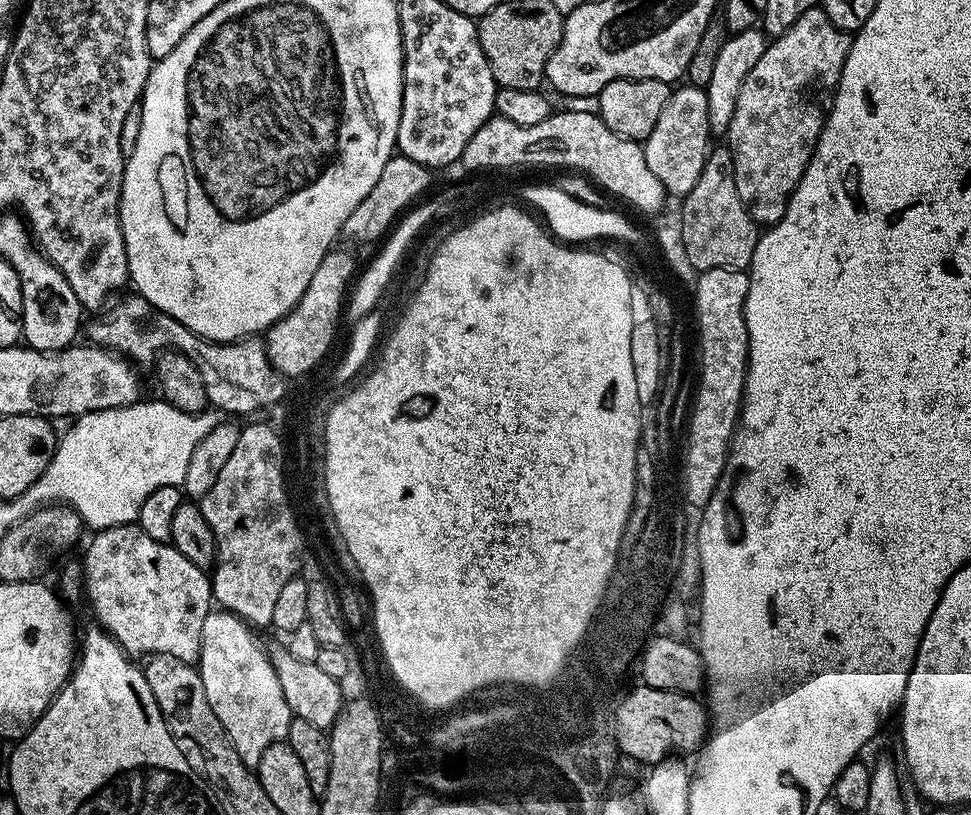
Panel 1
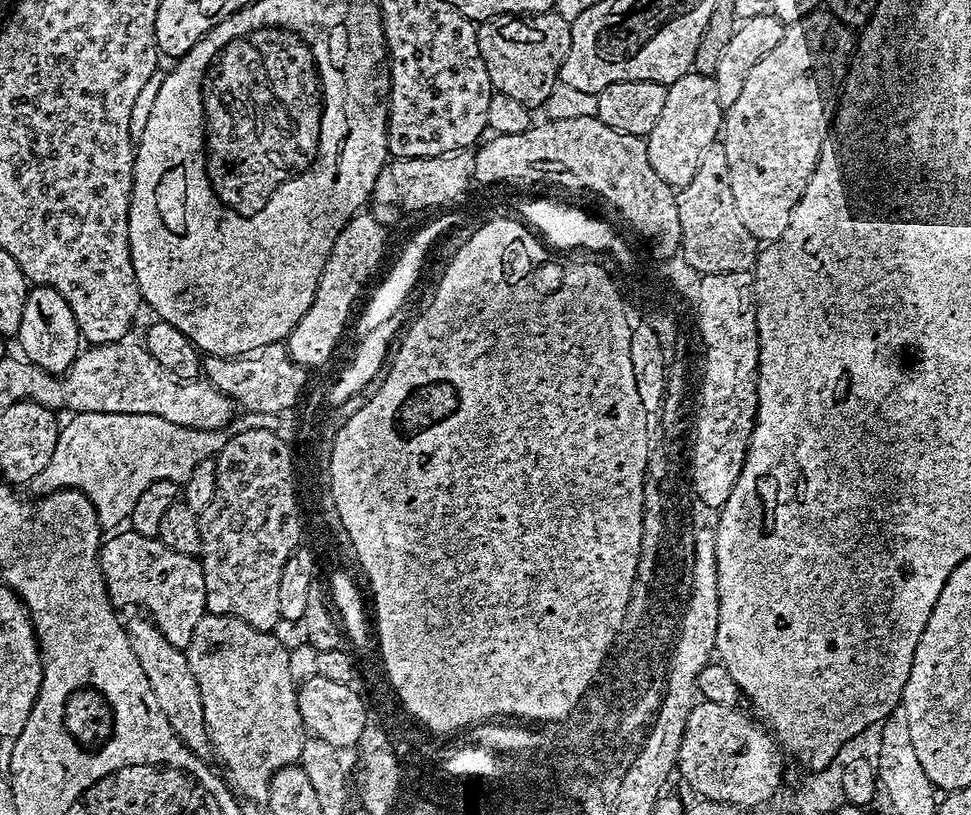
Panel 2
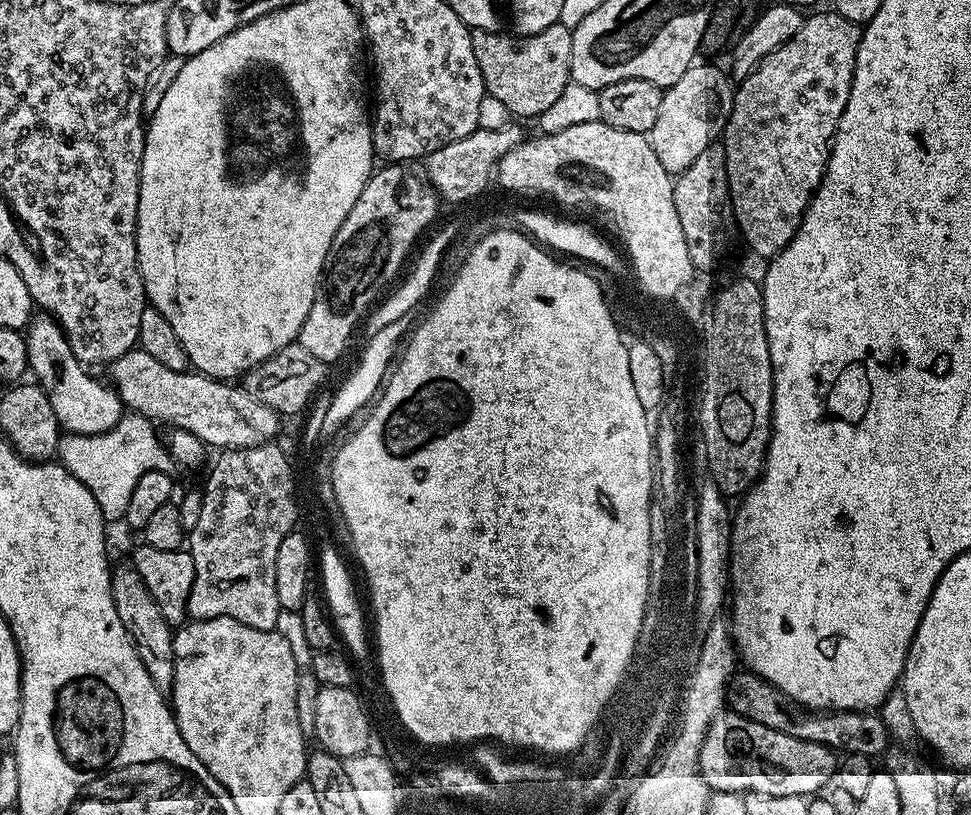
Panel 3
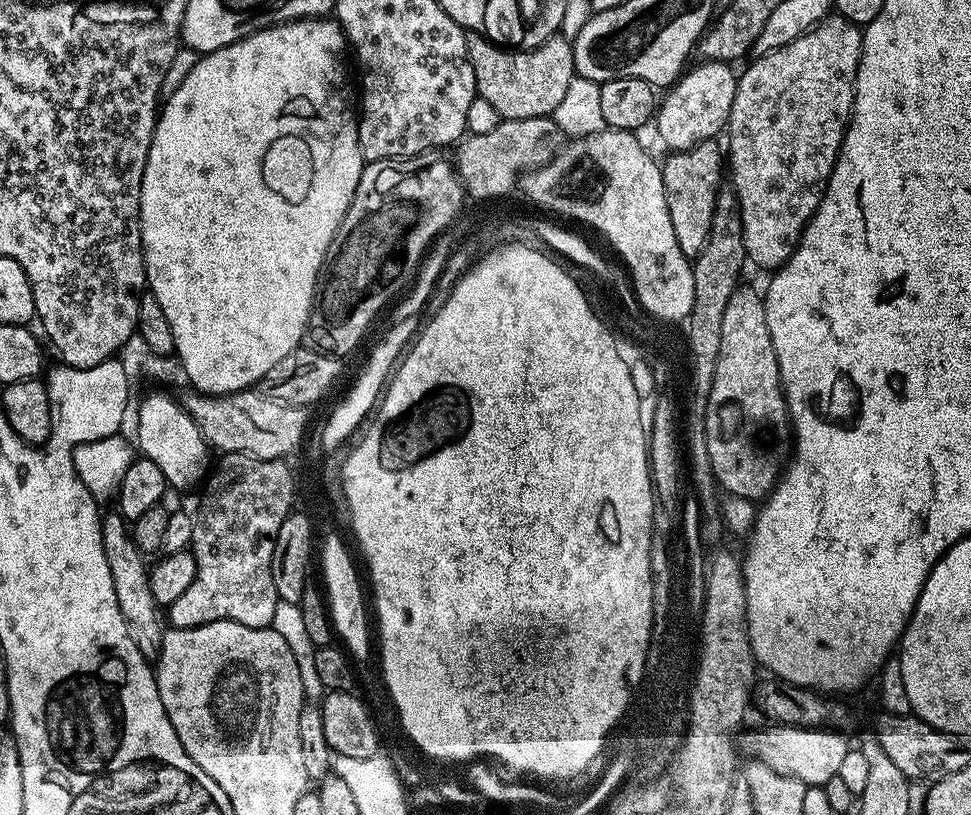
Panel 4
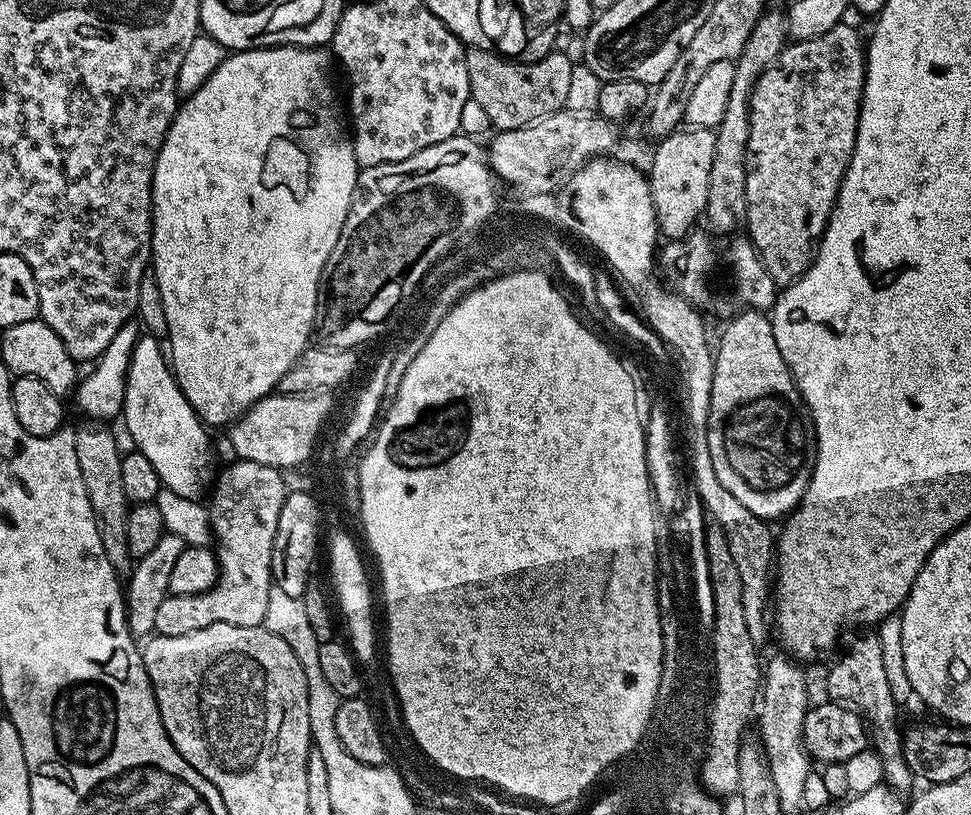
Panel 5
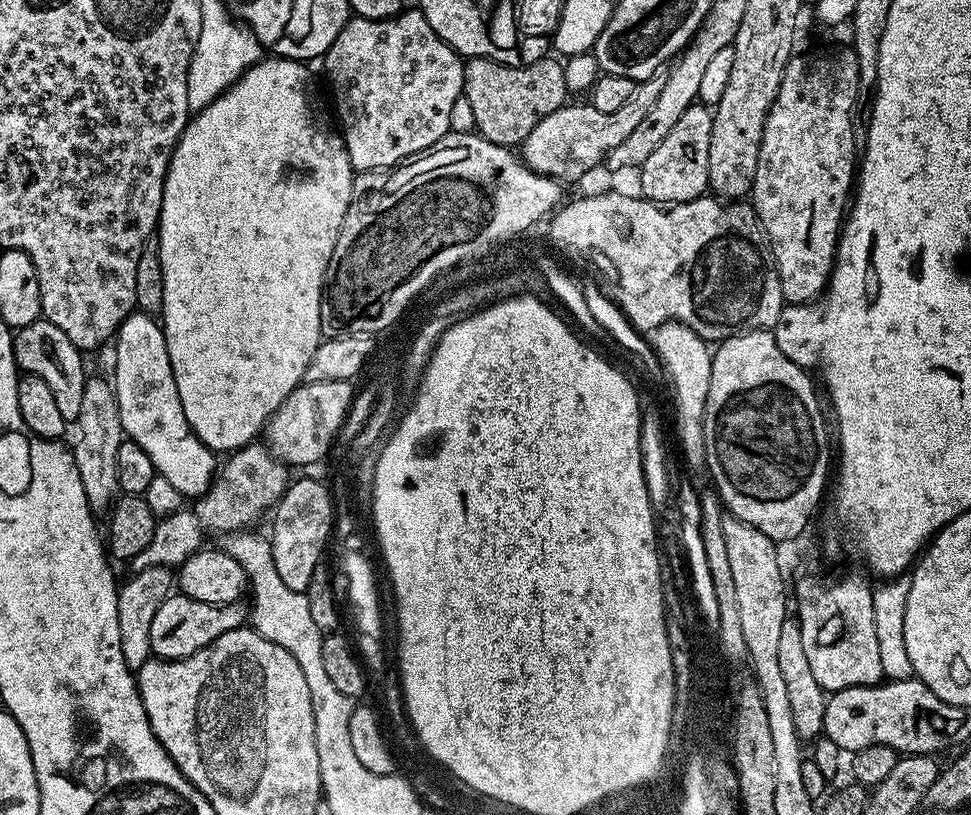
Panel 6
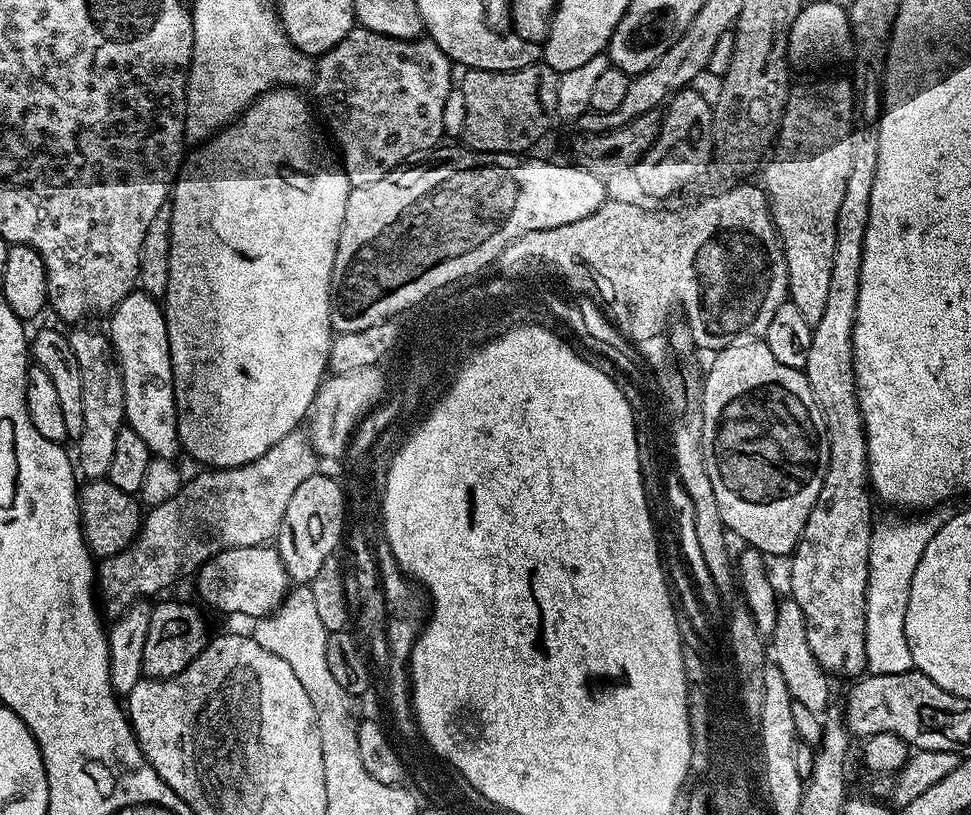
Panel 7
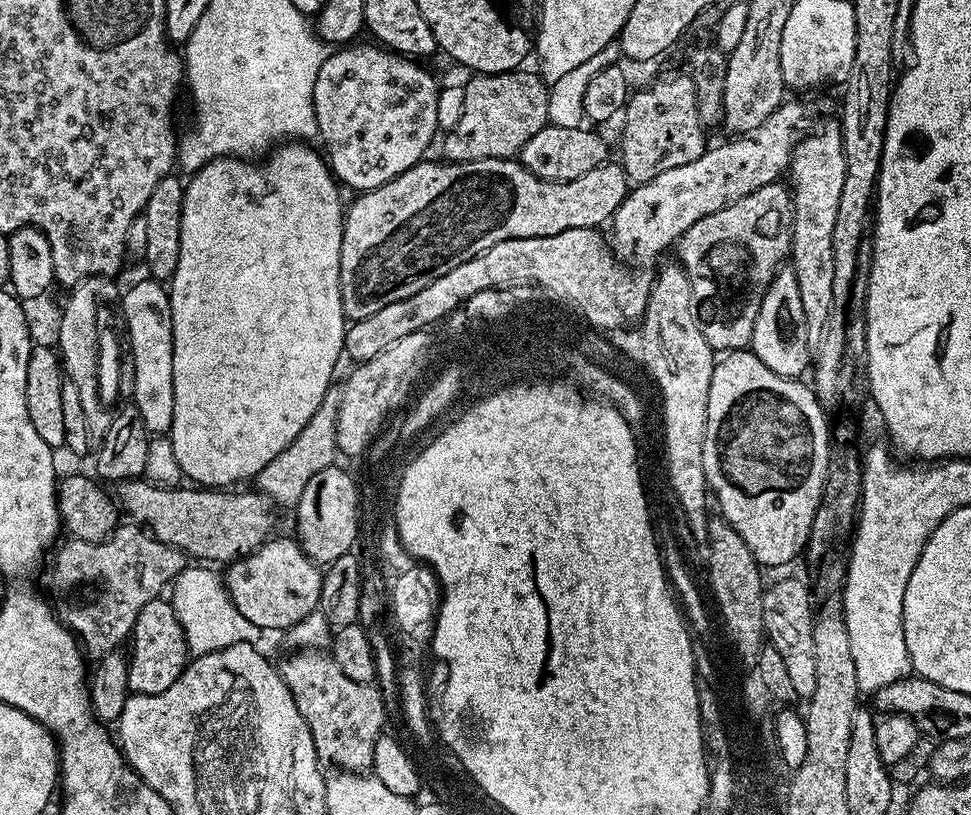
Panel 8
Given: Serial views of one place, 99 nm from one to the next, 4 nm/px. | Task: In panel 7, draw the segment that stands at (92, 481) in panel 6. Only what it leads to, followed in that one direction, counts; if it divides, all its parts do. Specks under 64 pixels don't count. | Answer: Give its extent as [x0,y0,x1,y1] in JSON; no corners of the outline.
[67,326,126,480]

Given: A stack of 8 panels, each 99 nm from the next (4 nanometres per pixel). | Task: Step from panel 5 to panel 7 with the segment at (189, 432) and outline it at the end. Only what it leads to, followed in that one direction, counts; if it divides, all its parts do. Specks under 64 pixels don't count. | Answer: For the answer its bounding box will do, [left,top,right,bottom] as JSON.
[107,290,182,457]

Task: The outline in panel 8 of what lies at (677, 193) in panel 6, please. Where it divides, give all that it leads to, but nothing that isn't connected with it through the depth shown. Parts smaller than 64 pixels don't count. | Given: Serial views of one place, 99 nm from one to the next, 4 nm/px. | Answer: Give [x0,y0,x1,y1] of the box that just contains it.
[619,75,706,185]

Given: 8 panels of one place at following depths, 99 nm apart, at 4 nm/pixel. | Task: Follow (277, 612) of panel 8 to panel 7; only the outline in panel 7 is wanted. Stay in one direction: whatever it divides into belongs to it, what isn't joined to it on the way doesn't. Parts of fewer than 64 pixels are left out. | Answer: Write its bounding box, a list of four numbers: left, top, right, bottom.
[195,546,289,616]

